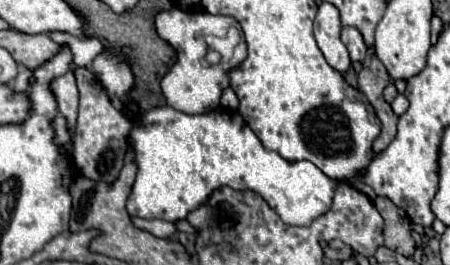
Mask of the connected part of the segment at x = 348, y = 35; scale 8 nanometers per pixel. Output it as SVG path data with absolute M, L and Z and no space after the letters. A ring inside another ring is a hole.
M345 26L345 28L343 28L343 32L341 32L341 40L343 40L343 44L347 46L349 56L351 56L351 60L353 60L353 62L361 62L361 60L365 58L367 46L365 46L365 42L363 42L363 38L361 38L359 30Z

